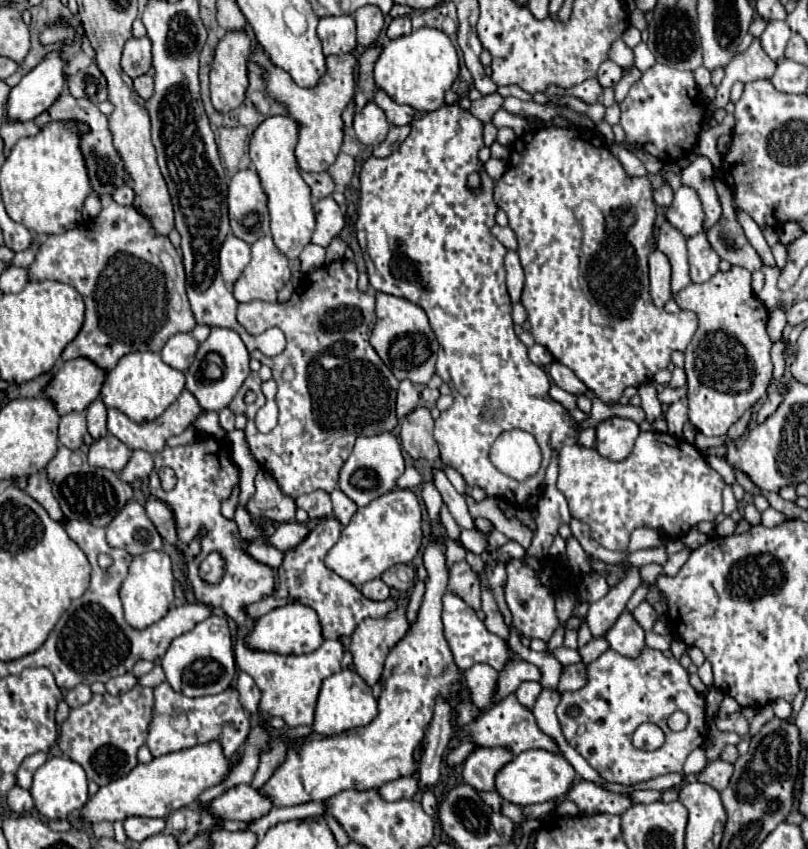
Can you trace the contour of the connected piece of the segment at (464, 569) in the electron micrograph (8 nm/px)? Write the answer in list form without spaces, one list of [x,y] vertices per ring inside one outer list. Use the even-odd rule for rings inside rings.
[[[459,561],[449,569],[449,587],[451,593],[459,595],[467,605],[471,605],[481,620],[485,619],[485,614],[481,611],[481,587],[479,587],[479,579],[473,573],[473,569],[469,567],[467,561]]]

